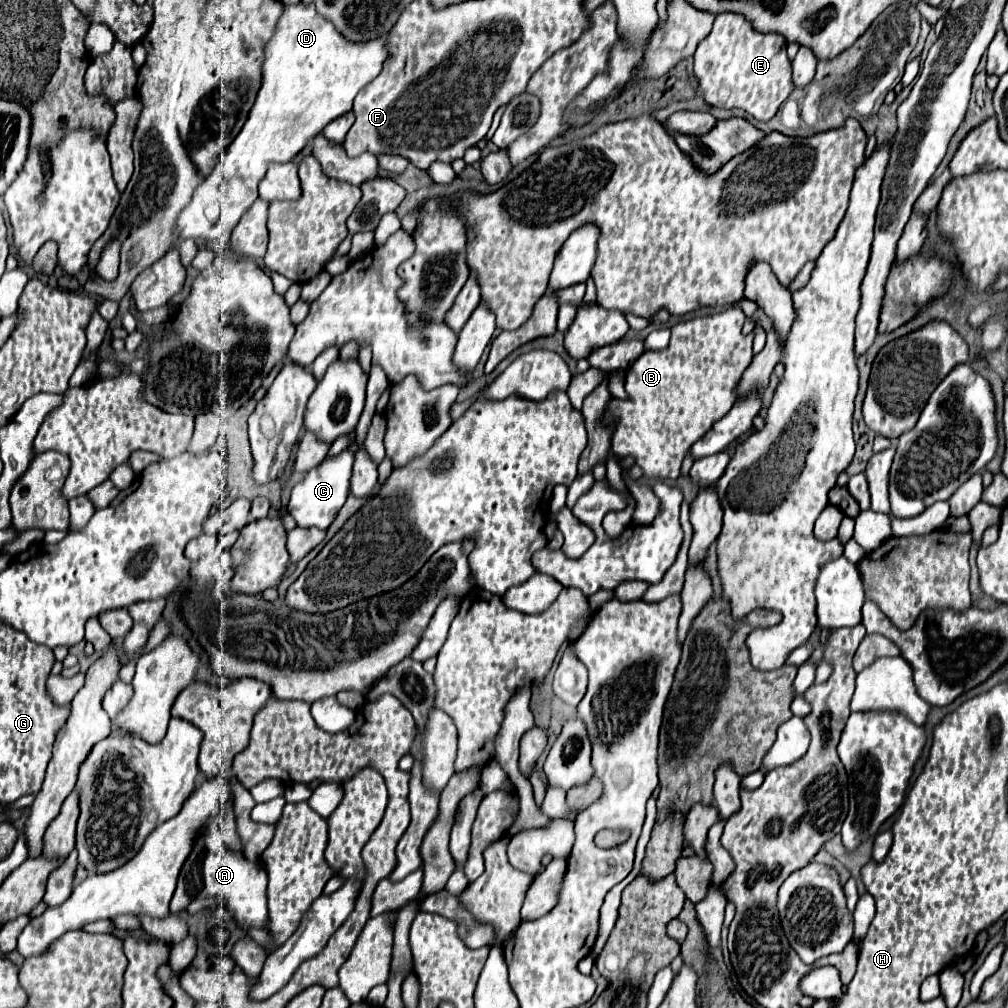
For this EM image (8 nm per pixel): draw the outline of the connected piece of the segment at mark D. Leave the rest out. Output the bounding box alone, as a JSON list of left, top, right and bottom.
[175,4,385,240]

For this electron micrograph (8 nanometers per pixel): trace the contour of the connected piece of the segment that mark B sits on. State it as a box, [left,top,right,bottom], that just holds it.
[603,308,753,480]

